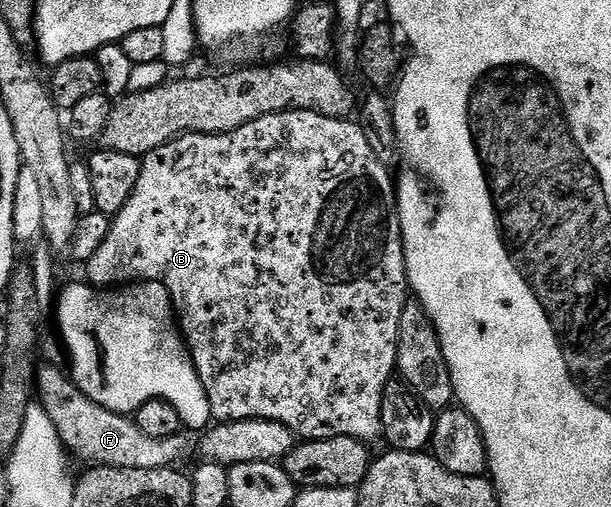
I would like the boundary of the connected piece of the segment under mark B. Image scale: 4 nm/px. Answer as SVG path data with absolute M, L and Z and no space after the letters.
M286 111L274 115L262 115L262 119L254 119L254 123L246 123L229 133L185 133L183 137L175 137L170 143L150 151L140 162L138 181L134 183L134 191L130 199L126 199L126 207L111 218L108 232L94 251L92 258L86 262L87 280L97 287L123 287L138 281L157 281L170 291L172 307L176 310L176 320L179 324L184 344L188 346L188 356L196 369L198 379L202 379L202 387L206 391L206 399L210 399L210 411L217 422L237 421L238 419L270 419L274 423L282 423L297 438L306 441L318 439L334 439L349 437L355 441L373 443L380 441L380 416L382 415L382 391L386 391L389 381L393 380L396 368L396 352L398 351L398 323L402 323L402 307L410 299L408 272L404 262L404 244L398 235L398 218L394 212L394 181L388 174L389 170L380 162L380 156L366 143L366 135L355 120L343 117L327 117L314 111Z

